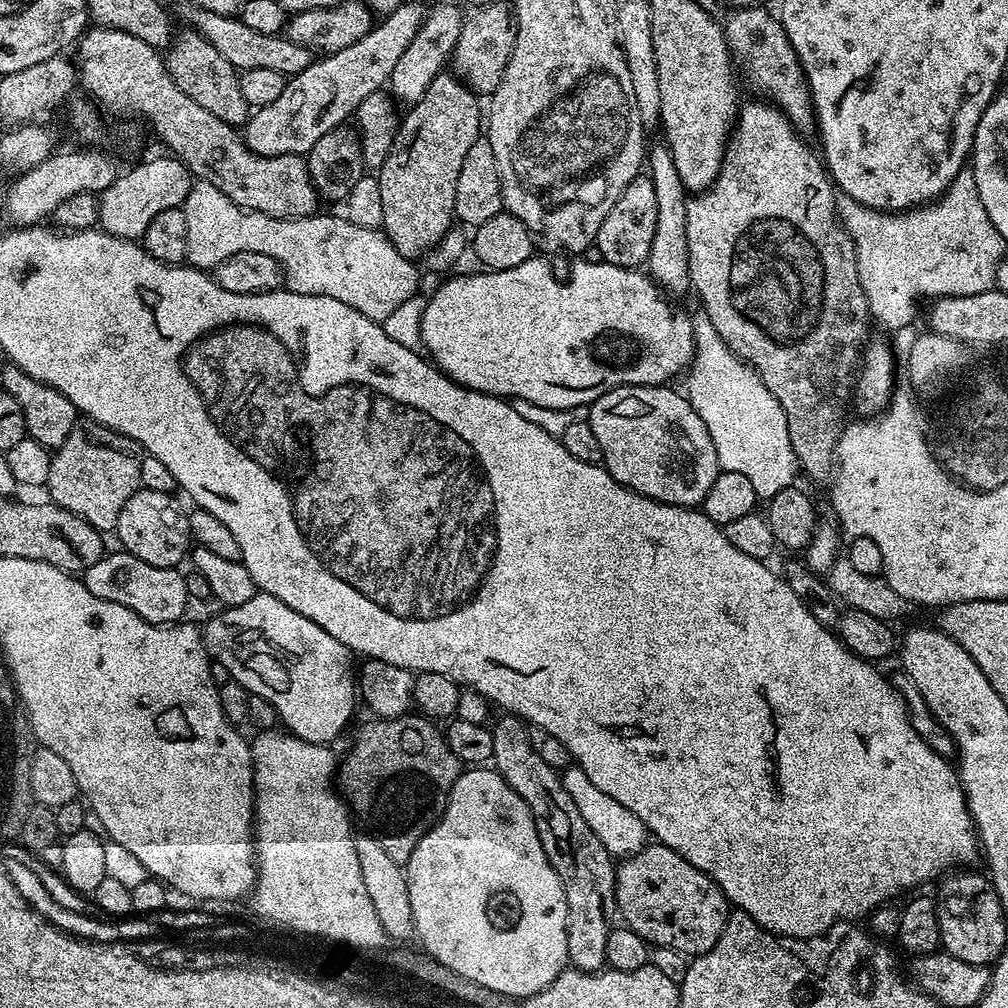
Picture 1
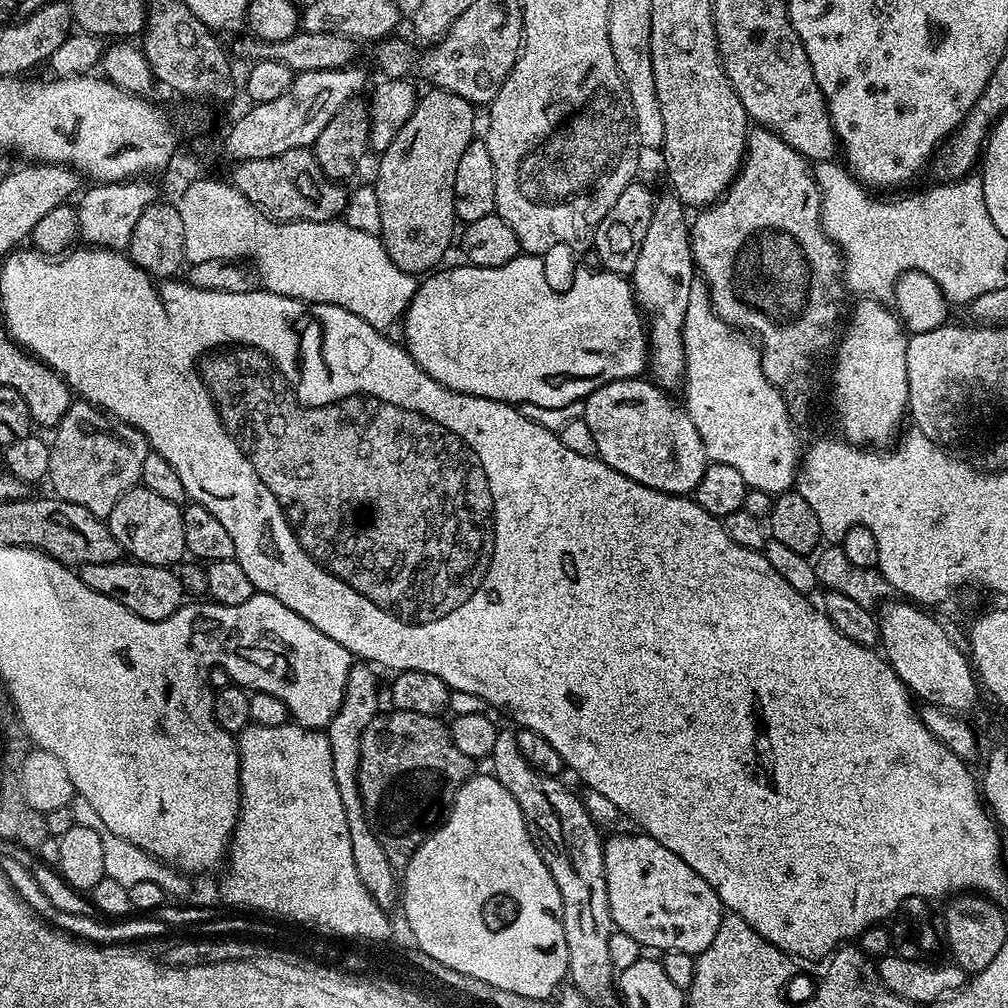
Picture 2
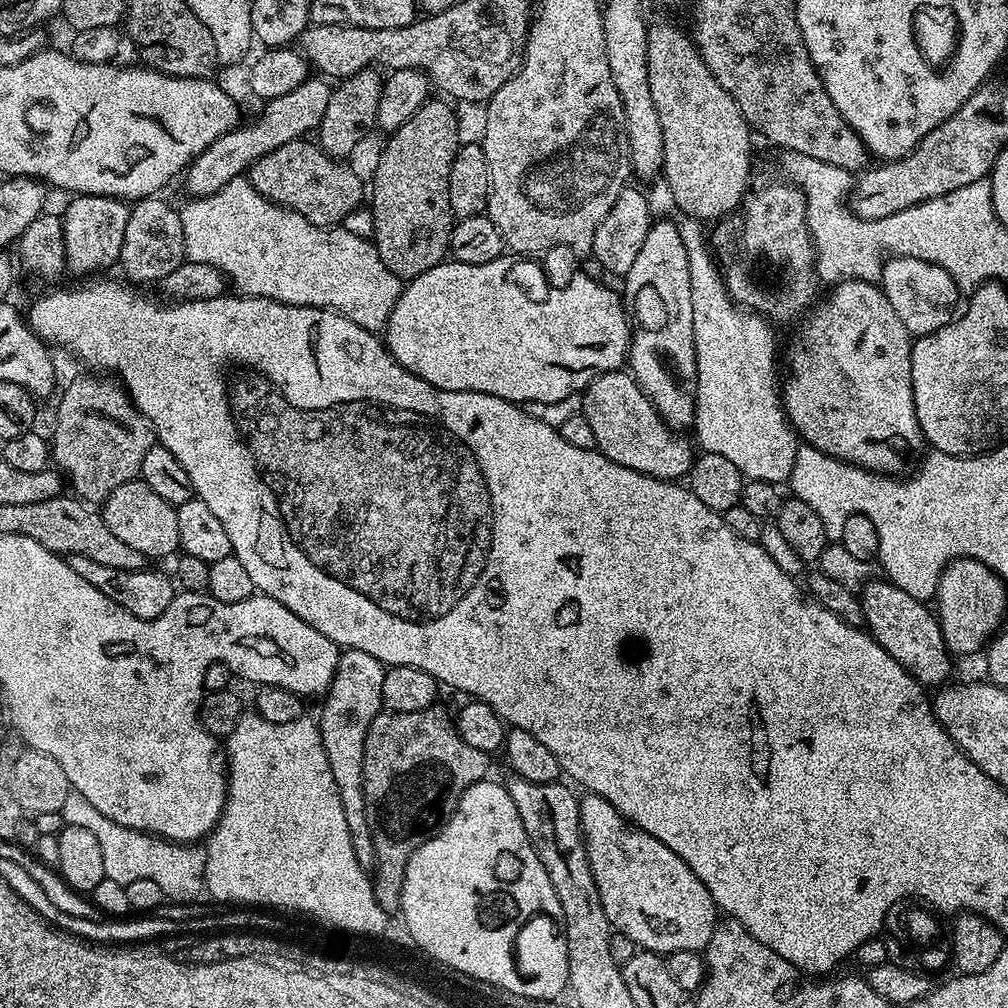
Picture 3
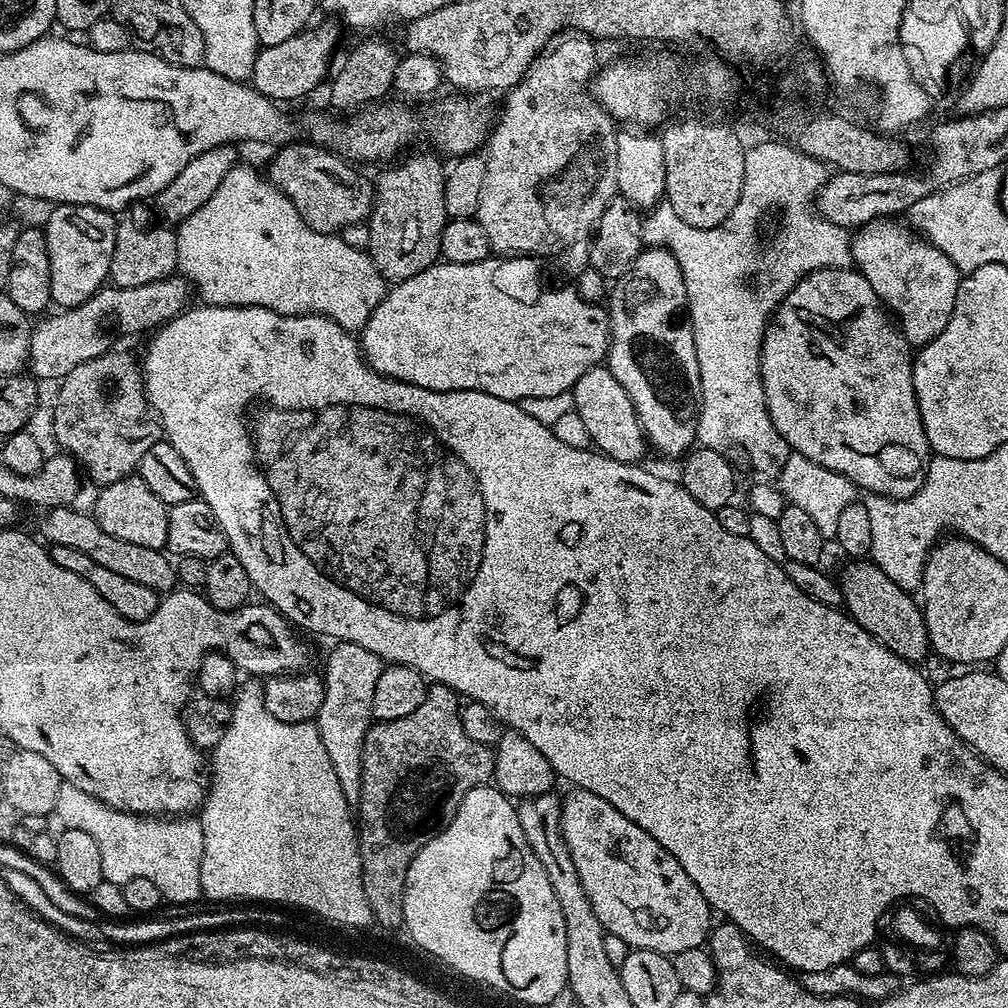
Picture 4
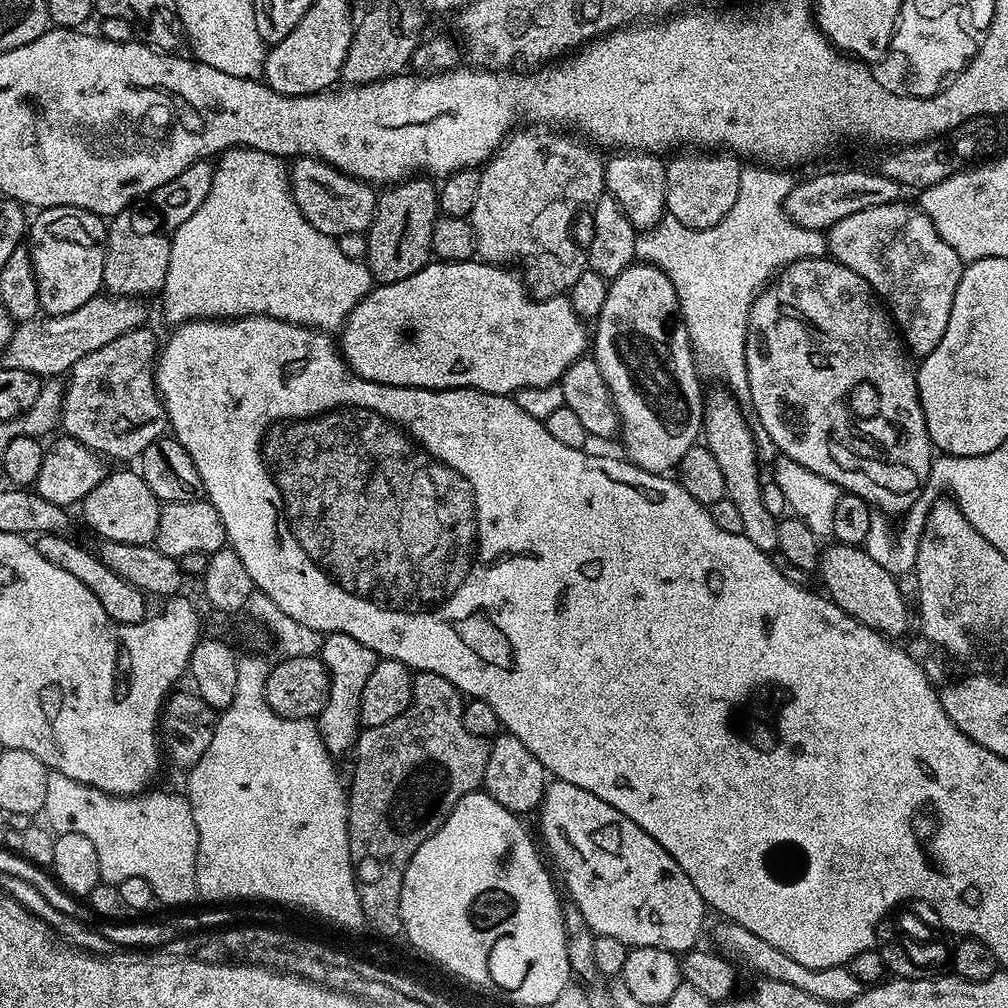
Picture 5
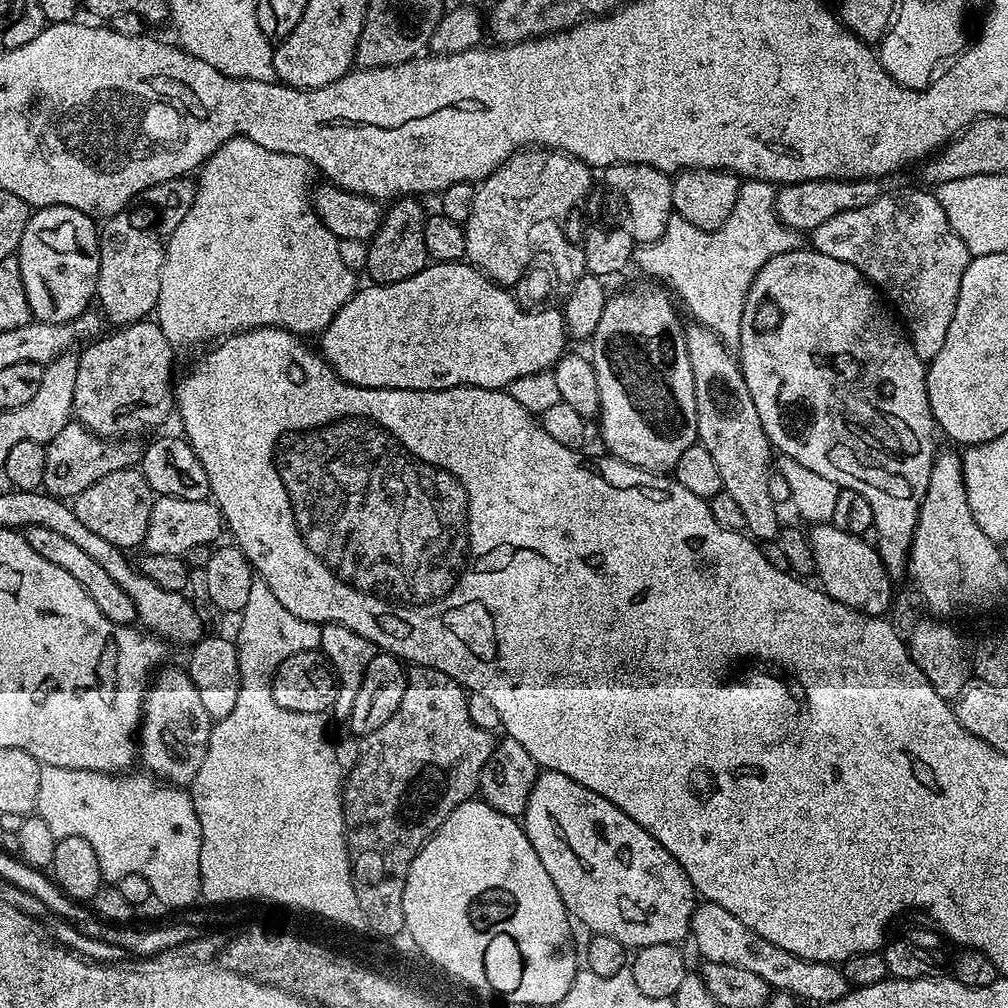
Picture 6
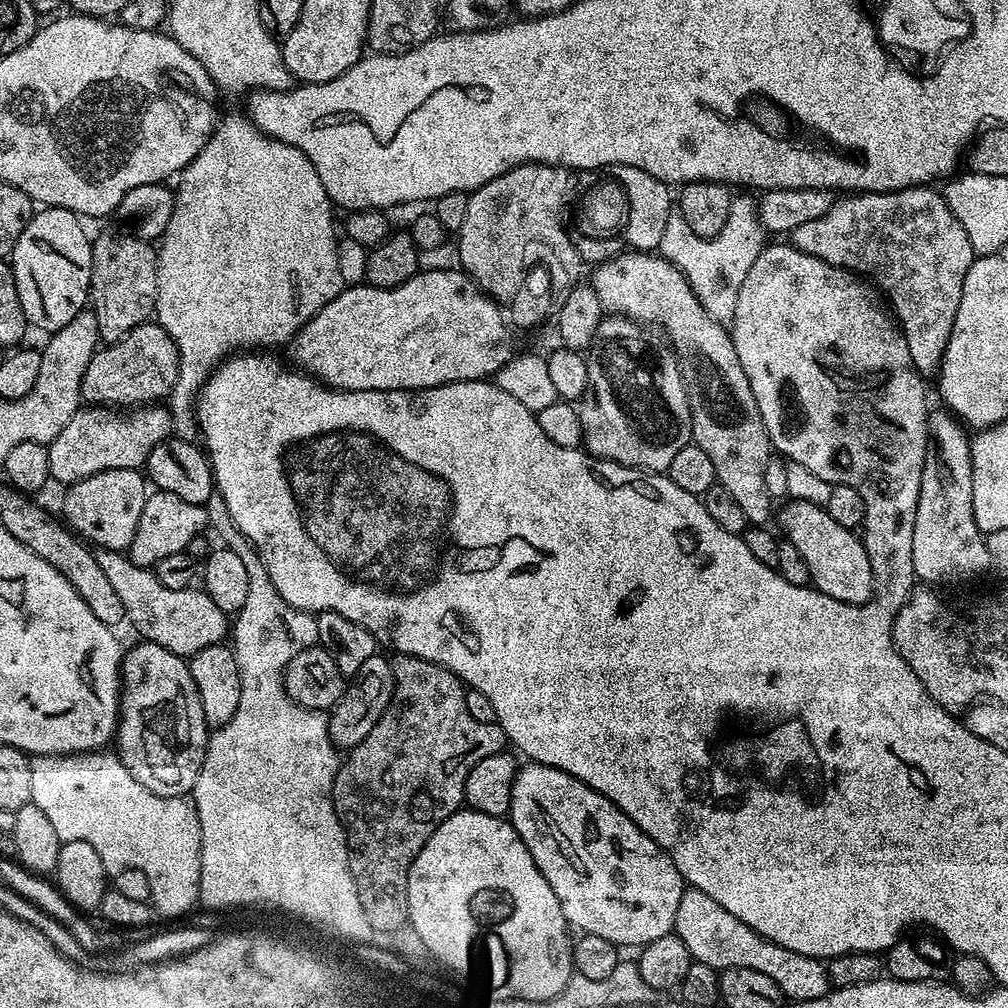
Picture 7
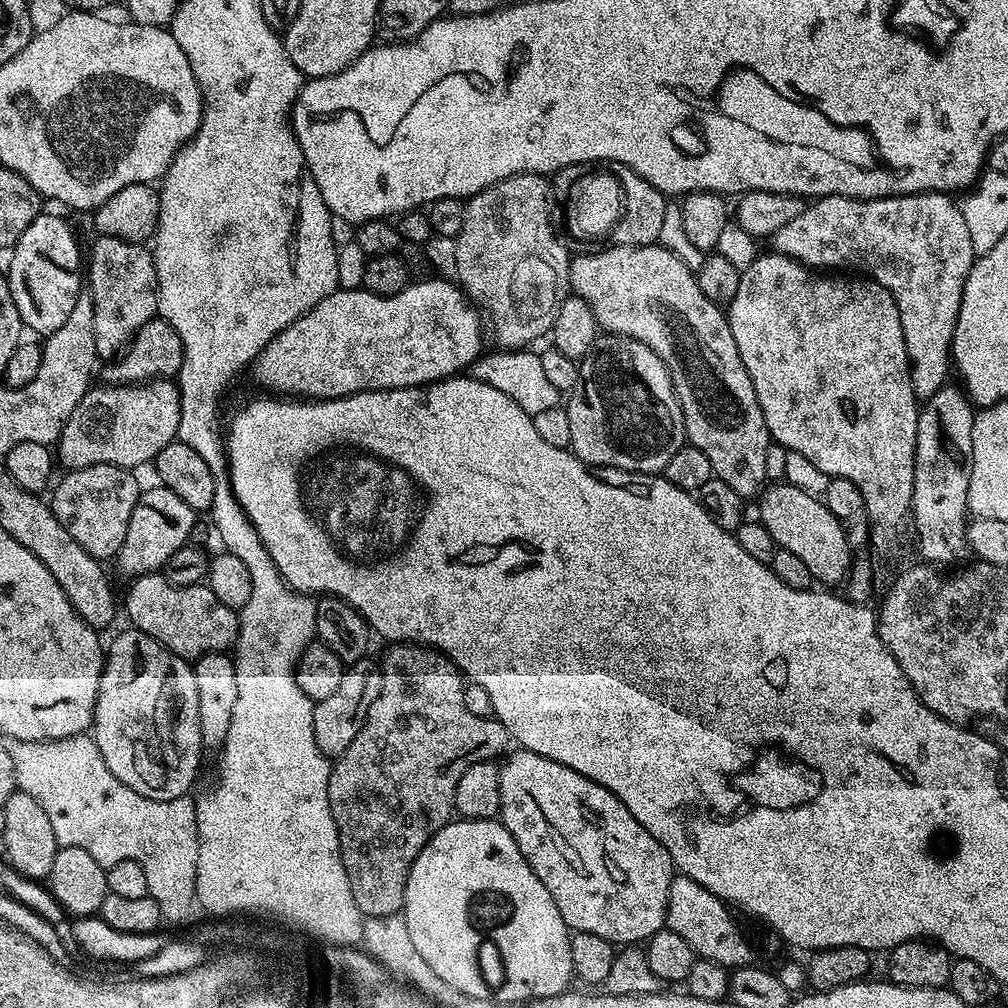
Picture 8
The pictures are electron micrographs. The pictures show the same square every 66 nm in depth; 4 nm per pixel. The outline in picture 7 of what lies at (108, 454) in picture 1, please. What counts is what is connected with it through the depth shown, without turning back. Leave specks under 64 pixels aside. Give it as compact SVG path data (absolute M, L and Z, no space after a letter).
M139 324L115 344L104 344L96 349L90 366L86 366L86 374L82 374L80 399L85 405L107 406L113 410L132 410L163 401L171 396L178 382L179 361L174 338L170 338L160 324Z

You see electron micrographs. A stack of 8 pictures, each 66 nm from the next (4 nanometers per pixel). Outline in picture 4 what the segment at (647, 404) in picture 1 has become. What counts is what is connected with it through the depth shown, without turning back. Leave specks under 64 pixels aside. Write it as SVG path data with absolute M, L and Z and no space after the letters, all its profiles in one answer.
M597 366L586 370L586 374L582 374L582 378L578 378L578 382L572 387L571 393L573 409L583 419L591 443L599 451L603 452L605 456L609 456L611 460L617 460L623 464L635 464L643 461L646 437L638 414L634 410L634 402L630 402L630 394L626 394L626 390L622 390L622 382L618 382L618 378L614 378L614 374L610 374L607 366Z

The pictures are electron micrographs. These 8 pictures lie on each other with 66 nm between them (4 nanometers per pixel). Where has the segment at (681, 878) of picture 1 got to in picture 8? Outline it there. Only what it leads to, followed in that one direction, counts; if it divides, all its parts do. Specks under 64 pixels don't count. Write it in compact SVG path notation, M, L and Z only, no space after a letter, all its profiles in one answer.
M516 750L516 753L500 764L500 815L498 817L501 824L510 830L514 842L518 842L518 850L522 850L522 858L538 874L542 886L550 890L550 898L554 898L554 906L558 906L558 914L562 914L564 921L568 923L569 929L573 933L585 932L586 934L598 934L598 938L606 938L613 946L636 946L641 942L647 942L655 932L661 931L665 927L664 919L668 909L668 899L670 898L670 886L674 875L674 865L670 854L647 832L643 826L622 806L622 802L610 790L598 786L590 778L546 758L542 754L534 754L523 750Z

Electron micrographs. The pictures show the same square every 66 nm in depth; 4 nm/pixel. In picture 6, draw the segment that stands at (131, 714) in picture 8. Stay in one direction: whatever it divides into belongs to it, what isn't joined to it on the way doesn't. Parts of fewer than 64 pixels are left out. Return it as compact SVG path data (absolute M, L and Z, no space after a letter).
M167 668L155 677L144 697L144 714L138 733L138 760L149 768L145 769L155 779L173 786L188 786L202 766L214 721L187 671Z

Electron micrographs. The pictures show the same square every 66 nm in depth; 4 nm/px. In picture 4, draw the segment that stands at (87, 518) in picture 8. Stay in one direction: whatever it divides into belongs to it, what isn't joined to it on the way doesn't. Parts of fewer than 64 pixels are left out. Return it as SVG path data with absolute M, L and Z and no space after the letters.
M138 474L122 478L118 482L110 482L99 489L96 496L94 515L98 526L106 530L106 534L114 534L114 538L122 538L122 542L134 542L137 546L150 546L161 550L168 547L168 509L142 482Z

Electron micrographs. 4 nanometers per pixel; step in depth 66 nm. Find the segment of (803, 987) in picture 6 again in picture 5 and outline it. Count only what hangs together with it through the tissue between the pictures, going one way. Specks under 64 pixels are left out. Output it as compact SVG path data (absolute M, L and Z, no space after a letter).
M720 922L716 928L716 944L715 947L724 956L736 962L741 960L746 967L760 972L756 974L763 979L790 982L790 986L795 986L797 990L810 994L810 998L818 998L830 1006L836 1006L836 1004L847 1006L850 1002L854 1002L854 998L861 996L866 987L862 982L858 982L858 978L854 978L854 974L850 974L847 966L826 966L826 970L814 970L810 966L802 966L799 962L794 962L794 958L790 958L788 955L782 954L782 950L770 946L770 942L758 938L758 934L750 934L750 930L746 930L746 926Z

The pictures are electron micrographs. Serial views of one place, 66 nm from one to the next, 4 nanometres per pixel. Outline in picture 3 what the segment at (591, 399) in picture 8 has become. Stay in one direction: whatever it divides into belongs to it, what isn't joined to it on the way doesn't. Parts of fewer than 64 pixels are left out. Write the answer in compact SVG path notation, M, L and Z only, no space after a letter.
M653 223L634 266L622 277L622 284L622 299L631 323L652 324L649 328L637 327L632 333L626 361L630 374L669 428L691 429L696 408L694 306L690 294L690 262L675 223Z

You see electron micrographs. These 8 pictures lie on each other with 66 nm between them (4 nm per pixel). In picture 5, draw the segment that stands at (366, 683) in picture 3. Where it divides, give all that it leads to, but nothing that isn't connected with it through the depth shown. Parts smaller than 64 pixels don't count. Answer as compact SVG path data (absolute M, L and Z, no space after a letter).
M327 633L324 645L320 647L319 657L324 661L330 674L330 698L318 717L318 727L326 750L333 758L340 758L343 752L351 753L360 737L360 707L362 706L362 690L366 690L366 682L370 682L370 674L374 674L374 666L378 659L370 646L362 646L358 638L350 638L350 634Z

